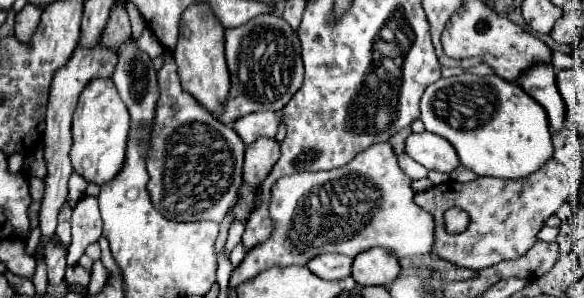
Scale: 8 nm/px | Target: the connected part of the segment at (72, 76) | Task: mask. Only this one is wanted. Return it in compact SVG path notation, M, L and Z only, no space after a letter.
M101 42L95 44L93 48L83 48L77 46L73 56L69 58L69 62L65 66L61 66L51 82L51 90L49 90L49 104L47 104L47 118L45 118L45 160L47 160L47 178L45 178L45 196L41 202L41 214L39 214L39 228L43 232L43 242L39 246L39 252L35 258L43 256L43 244L45 240L49 240L55 234L57 228L57 214L59 208L65 204L69 188L69 176L73 172L71 166L71 158L69 158L69 150L71 150L71 118L79 100L79 94L83 92L85 84L93 78L109 78L113 74L113 66L117 64L117 56L111 48L105 48Z

